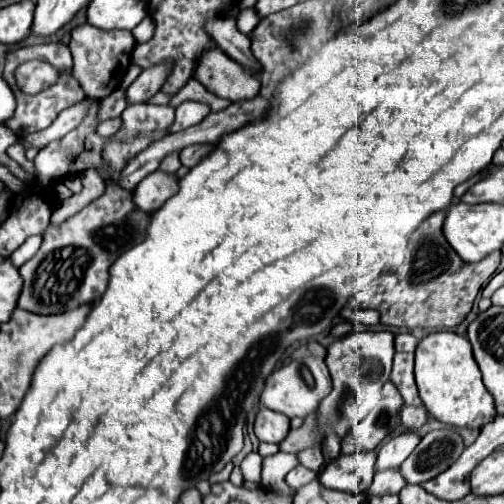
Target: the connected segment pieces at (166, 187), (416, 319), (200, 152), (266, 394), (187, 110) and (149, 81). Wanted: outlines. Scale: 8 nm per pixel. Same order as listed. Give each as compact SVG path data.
M155 171L147 175L133 191L133 203L143 213L157 211L171 195L177 193L177 179L175 175L167 175Z
M437 211L429 219L425 219L409 237L407 257L403 259L403 265L389 273L383 273L365 295L355 297L359 299L361 309L377 309L381 313L383 325L409 329L413 327L453 329L469 315L477 293L497 271L501 251L495 251L477 263L461 261L441 233L443 219L445 211Z
M191 145L191 147L183 149L183 151L179 153L181 165L187 167L187 169L195 167L195 165L203 159L203 155L207 155L211 149L213 149L213 145Z
M305 357L301 361L291 361L283 365L281 369L273 371L267 377L267 383L261 395L261 405L273 411L279 411L287 417L307 417L309 413L317 411L319 403L323 401L323 397L331 393L331 389L333 389L333 381L323 359Z
M185 101L177 107L177 117L175 117L173 125L167 131L175 133L175 131L183 131L191 125L197 125L199 121L205 119L207 113L209 113L209 105L197 103L197 101Z
M163 63L163 65L151 67L151 69L143 69L143 73L125 89L125 101L129 105L149 101L165 83L165 77L169 75L167 67L169 65Z

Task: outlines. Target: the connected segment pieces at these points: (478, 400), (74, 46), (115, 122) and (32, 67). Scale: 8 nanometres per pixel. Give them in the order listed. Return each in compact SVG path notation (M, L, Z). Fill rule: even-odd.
M435 331L419 341L415 351L415 381L425 409L441 423L481 429L497 417L495 401L487 387L483 387L471 343L455 331Z
M89 23L71 31L69 49L73 53L73 77L91 99L105 99L111 95L131 65L131 51L135 49L135 37L129 31L103 31Z
M121 117L107 119L107 121L103 121L103 123L97 127L97 133L103 135L103 137L113 137L113 135L119 131L121 125L123 125L123 123L121 123Z
M27 61L17 69L17 85L25 93L39 93L57 81L57 71L43 61Z

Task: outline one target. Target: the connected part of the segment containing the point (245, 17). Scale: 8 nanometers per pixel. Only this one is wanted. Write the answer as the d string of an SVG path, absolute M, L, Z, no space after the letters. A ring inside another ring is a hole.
M249 7L249 9L241 9L241 13L239 13L239 31L243 31L245 35L249 35L253 29L255 29L255 25L259 23L259 15L257 15L257 11L255 11L255 7Z

